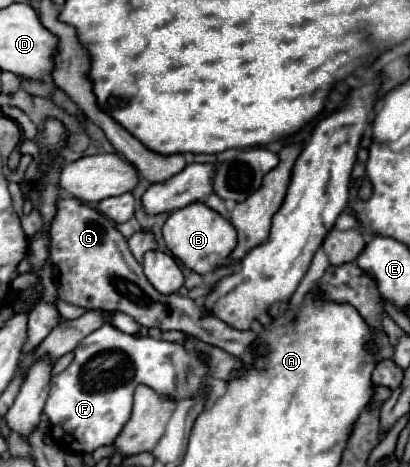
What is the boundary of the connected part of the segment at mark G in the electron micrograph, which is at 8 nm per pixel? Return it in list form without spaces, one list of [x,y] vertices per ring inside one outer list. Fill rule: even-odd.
[[[59,196],[57,212],[49,226],[49,238],[55,276],[53,280],[61,300],[83,306],[87,310],[125,312],[145,328],[181,330],[193,338],[199,338],[205,344],[217,346],[233,354],[245,366],[253,366],[255,358],[269,354],[267,346],[257,344],[263,330],[233,330],[219,318],[203,316],[201,308],[191,298],[183,298],[179,294],[159,294],[147,282],[141,264],[133,258],[127,240],[119,234],[115,222],[101,212],[85,206],[83,202],[71,196]]]

